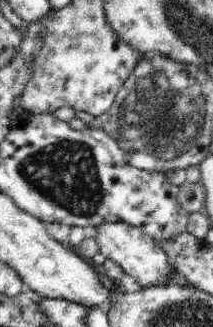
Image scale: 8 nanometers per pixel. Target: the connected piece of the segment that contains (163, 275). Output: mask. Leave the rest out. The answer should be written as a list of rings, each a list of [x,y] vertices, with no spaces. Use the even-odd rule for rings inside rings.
[[[124,223],[99,226],[96,230],[96,238],[100,245],[100,252],[105,259],[115,262],[125,274],[128,274],[141,289],[155,287],[169,287],[173,285],[173,276],[177,276],[177,269],[168,260],[166,250],[163,250],[152,237],[145,234],[143,229],[128,226]]]

